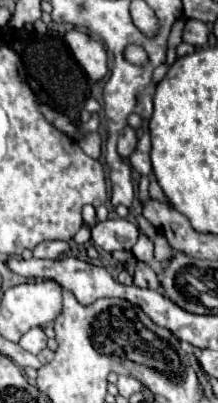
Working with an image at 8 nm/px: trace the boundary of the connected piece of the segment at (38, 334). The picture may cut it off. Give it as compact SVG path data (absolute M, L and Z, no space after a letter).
M34 327L34 329L30 329L28 333L22 335L22 339L20 339L18 345L24 351L28 351L28 353L38 355L42 349L46 349L46 335L44 335L44 331L40 327Z

